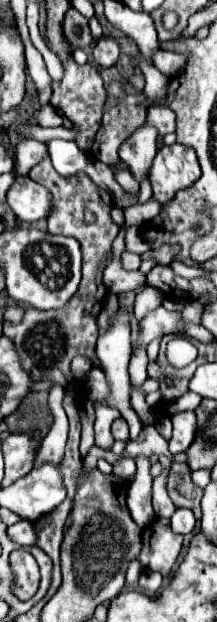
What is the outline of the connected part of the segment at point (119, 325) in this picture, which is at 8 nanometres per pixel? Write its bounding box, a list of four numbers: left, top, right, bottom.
[97,309,141,441]

